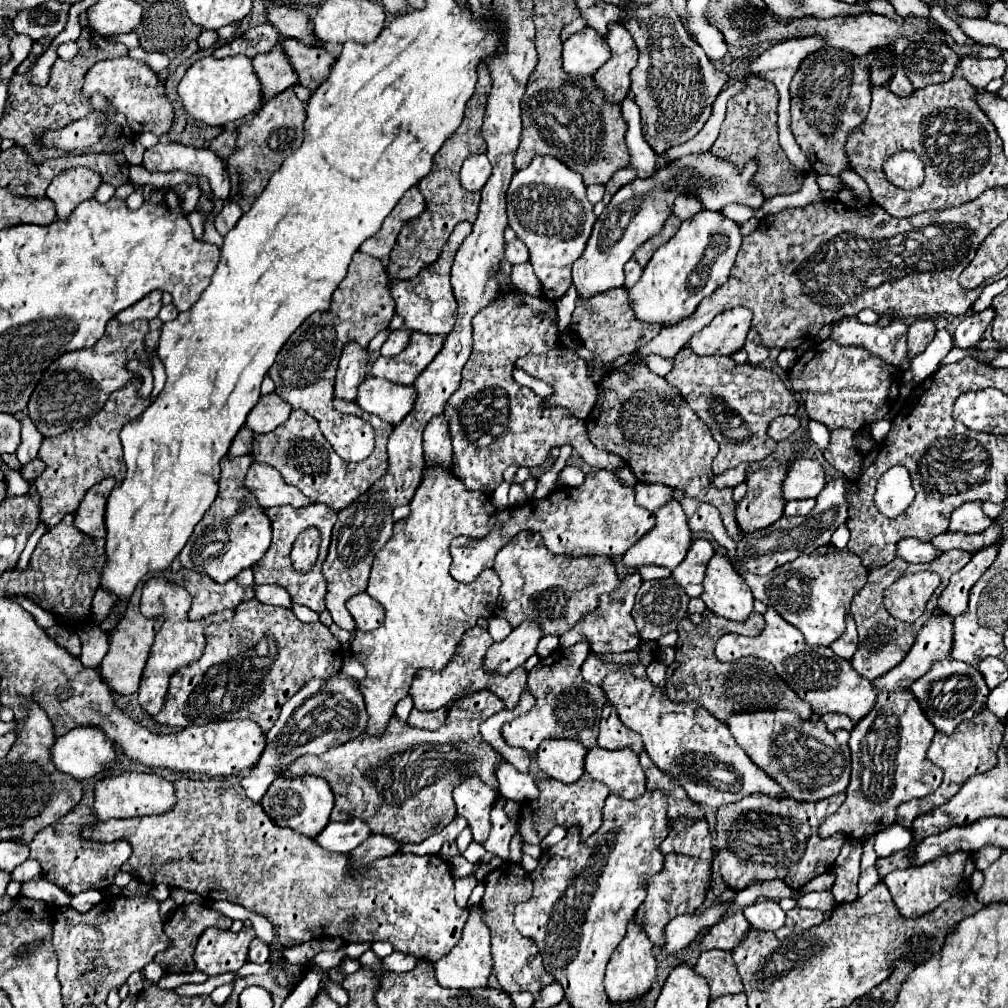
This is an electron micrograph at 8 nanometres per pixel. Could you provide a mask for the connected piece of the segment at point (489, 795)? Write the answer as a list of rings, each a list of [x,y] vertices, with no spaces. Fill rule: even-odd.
[[[467,776],[455,790],[453,800],[457,806],[457,814],[467,818],[469,828],[473,830],[473,840],[483,844],[491,830],[489,812],[499,798],[495,788],[489,788],[479,776]]]

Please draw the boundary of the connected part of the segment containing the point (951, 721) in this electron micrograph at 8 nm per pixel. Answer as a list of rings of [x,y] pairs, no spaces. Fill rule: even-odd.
[[[945,658],[933,664],[933,668],[925,676],[921,676],[909,686],[909,690],[913,692],[915,700],[919,702],[929,722],[945,734],[951,734],[959,722],[971,720],[977,712],[981,712],[987,706],[987,696],[989,696],[989,688],[981,672],[975,666],[963,664],[951,658]]]

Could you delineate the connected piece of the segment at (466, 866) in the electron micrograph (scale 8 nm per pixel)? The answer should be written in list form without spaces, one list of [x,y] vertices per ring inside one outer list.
[[[453,856],[449,858],[451,868],[453,868],[453,876],[471,876],[475,870],[475,864],[467,862],[463,856]]]

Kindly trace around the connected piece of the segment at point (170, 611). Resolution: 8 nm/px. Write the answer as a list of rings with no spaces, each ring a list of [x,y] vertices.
[[[151,578],[143,586],[140,611],[145,617],[163,616],[163,626],[155,636],[155,642],[151,646],[143,678],[141,678],[141,688],[139,688],[139,704],[153,716],[163,708],[163,700],[169,688],[169,678],[185,664],[191,664],[201,658],[203,648],[205,648],[205,636],[203,630],[211,622],[223,622],[232,620],[233,610],[217,612],[213,616],[201,618],[201,620],[189,620],[187,612],[191,605],[191,595],[179,584],[167,580],[167,578]]]

